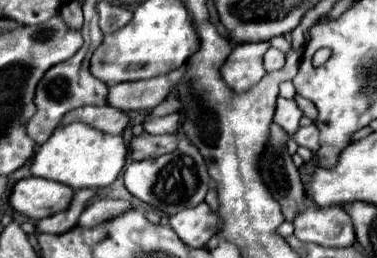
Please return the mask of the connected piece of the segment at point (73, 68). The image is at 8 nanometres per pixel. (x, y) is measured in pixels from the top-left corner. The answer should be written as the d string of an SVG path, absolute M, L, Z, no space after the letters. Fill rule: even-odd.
M87 24L87 40L85 44L65 62L51 66L45 76L41 78L37 90L35 90L35 106L37 112L35 116L27 122L27 134L31 140L35 140L35 144L43 144L51 132L61 124L63 116L79 106L103 106L105 104L105 94L107 94L107 86L101 80L95 80L95 76L91 76L89 72L89 58L95 52L95 48L99 46L101 40L101 28L99 24Z

